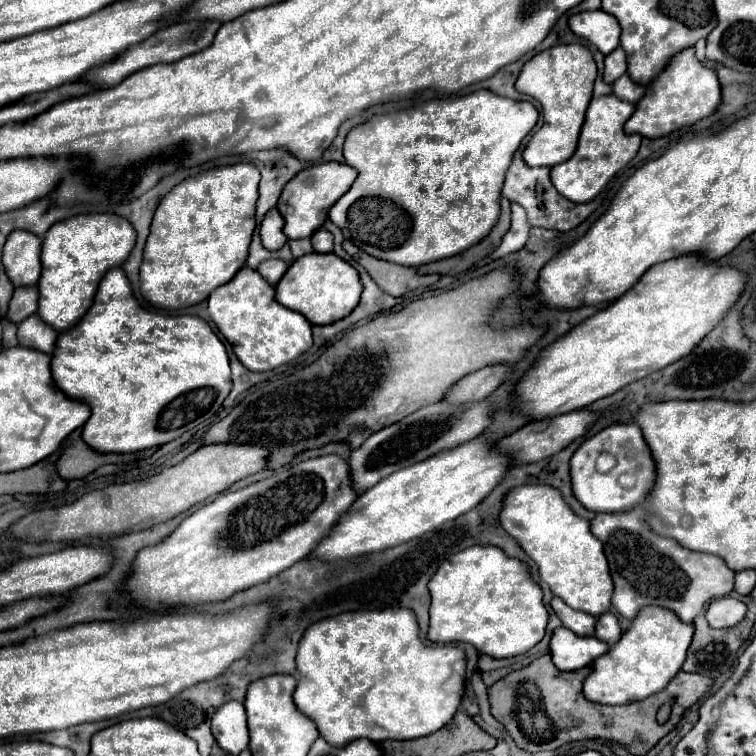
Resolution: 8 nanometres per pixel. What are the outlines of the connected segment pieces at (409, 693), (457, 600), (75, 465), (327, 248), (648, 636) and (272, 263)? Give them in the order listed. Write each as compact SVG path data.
M387 608L373 612L343 612L311 624L297 650L295 706L315 722L319 734L331 746L347 746L357 738L373 742L411 740L445 728L461 708L465 694L467 656L455 646L425 646L419 640L419 624L413 610Z
M497 546L467 548L445 560L431 578L429 592L431 592L429 640L433 642L441 642L441 644L467 642L475 646L481 654L487 654L491 658L509 658L509 656L525 654L545 636L549 612L543 606L543 592L539 584L533 582L527 564L507 556Z
M75 440L61 450L57 472L63 480L73 480L83 478L103 464L115 464L119 460L123 460L123 454L101 454L97 450L89 450L83 440Z
M319 228L315 236L311 236L315 252L333 252L333 234L327 232L325 228Z
M643 608L621 640L611 646L611 652L595 660L593 672L583 682L585 698L597 704L629 704L663 690L681 670L691 638L693 624L679 622L679 618L665 608Z
M265 260L259 264L259 274L263 274L263 278L267 282L271 282L273 286L283 278L285 270L287 270L287 264L283 260Z

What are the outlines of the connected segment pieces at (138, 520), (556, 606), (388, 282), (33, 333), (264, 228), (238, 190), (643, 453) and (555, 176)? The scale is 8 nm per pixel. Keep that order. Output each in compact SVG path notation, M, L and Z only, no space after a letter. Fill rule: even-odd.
M219 442L207 444L187 456L183 462L161 470L159 474L135 480L127 484L113 484L103 490L95 490L85 494L73 504L31 512L19 522L11 526L11 534L19 540L37 540L37 542L61 542L61 540L77 540L85 536L101 536L107 538L111 534L123 532L139 532L151 528L155 524L167 522L181 512L187 512L191 506L205 502L209 496L225 492L233 482L257 474L267 468L269 450L257 444L235 444L235 442Z
M553 598L551 608L561 618L563 626L569 628L569 630L573 630L575 634L579 634L579 636L591 636L595 632L595 622L597 622L595 616L585 614L585 612L579 612L579 610L573 610L573 608L569 608L559 598Z
M365 252L359 254L357 262L369 272L369 276L375 280L375 284L379 284L379 288L383 288L383 292L387 292L391 296L403 296L409 290L415 290L421 286L431 286L439 280L437 274L421 276L421 274L417 274L417 268L403 268L399 264L383 262L379 258L367 256Z
M31 314L23 322L19 322L17 338L19 338L19 344L21 346L37 348L41 352L51 354L53 348L55 348L57 332L49 324L45 324L37 314Z
M277 208L267 212L267 216L261 222L261 230L259 230L261 242L267 250L279 250L287 242L287 236L283 234L283 226L285 226L285 220Z
M253 164L215 166L177 184L157 206L143 252L141 294L153 306L185 308L227 284L241 266L255 230L259 170Z
M613 424L603 428L577 448L569 464L573 494L593 512L627 512L643 504L657 476L651 448L643 440L643 432L637 424Z
M615 94L591 100L575 154L569 160L551 168L551 182L555 184L561 196L567 196L567 200L571 202L593 200L595 196L601 194L607 182L635 158L641 144L641 136L627 136L623 132L623 124L631 118L633 112L635 106L629 104L627 100L617 98Z

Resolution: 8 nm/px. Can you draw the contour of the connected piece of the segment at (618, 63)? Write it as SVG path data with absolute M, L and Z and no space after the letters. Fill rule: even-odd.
M623 48L613 50L609 56L605 56L605 70L603 70L603 80L607 84L613 84L619 76L623 76L627 70L627 62L625 62L625 52Z

